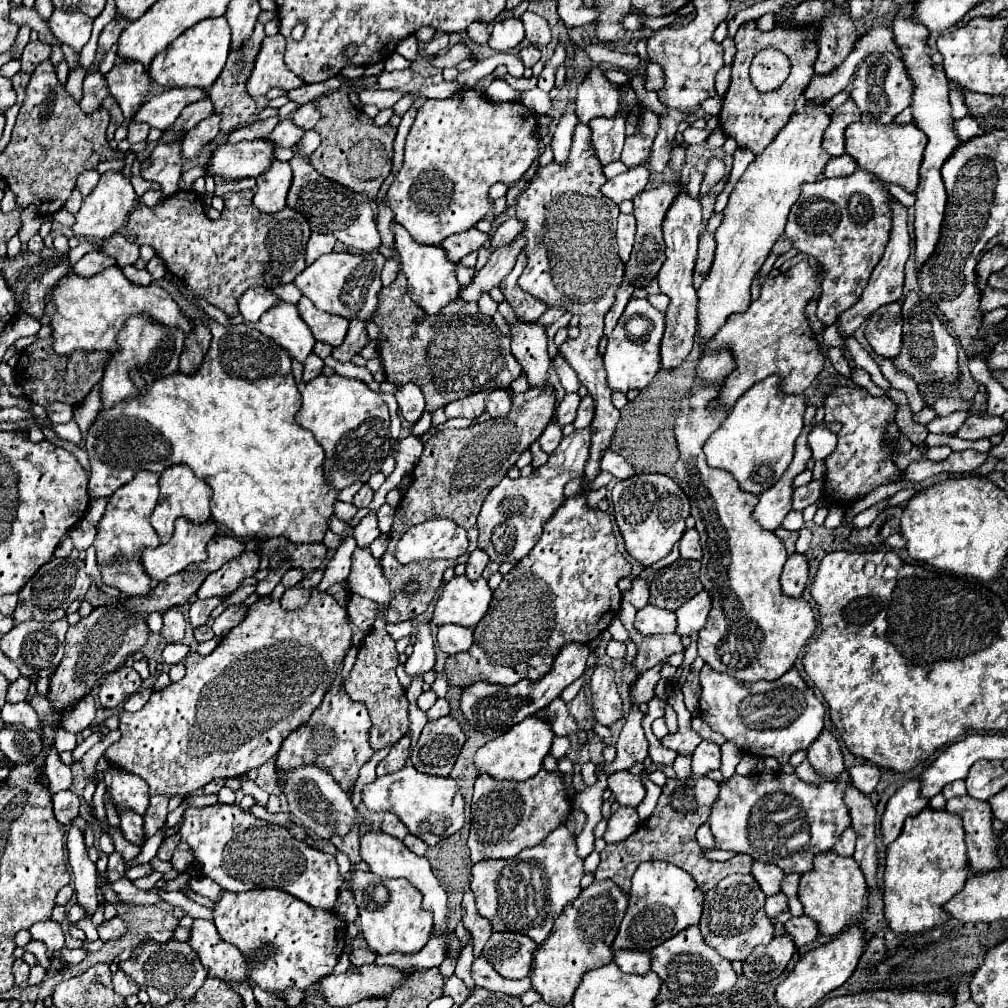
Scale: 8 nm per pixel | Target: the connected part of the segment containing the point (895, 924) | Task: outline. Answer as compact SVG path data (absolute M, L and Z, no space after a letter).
M930 805L904 821L902 833L886 849L884 863L884 917L894 933L922 933L948 919L942 905L968 879L968 857L962 819L956 813L934 811Z

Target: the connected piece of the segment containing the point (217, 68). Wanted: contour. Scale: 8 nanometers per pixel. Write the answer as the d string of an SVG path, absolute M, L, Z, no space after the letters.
M224 17L204 19L182 33L166 51L158 53L150 65L150 77L162 87L200 87L210 89L220 71L224 69L230 49L230 27Z

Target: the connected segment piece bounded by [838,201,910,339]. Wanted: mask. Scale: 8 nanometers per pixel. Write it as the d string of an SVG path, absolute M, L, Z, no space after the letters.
M894 201L892 205L892 235L890 235L890 243L886 247L886 253L882 257L882 261L876 265L876 269L872 271L872 277L868 281L868 287L864 289L860 301L856 305L852 305L850 309L846 309L840 317L838 317L838 335L840 337L852 337L854 331L860 327L860 323L864 323L864 319L878 307L892 303L892 301L900 301L902 299L902 287L904 287L904 263L910 255L910 237L908 237L908 227L906 227L906 207L900 205L898 201Z

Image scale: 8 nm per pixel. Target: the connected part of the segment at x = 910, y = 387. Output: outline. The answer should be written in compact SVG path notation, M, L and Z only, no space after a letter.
M882 359L882 363L880 363L880 369L882 369L884 377L890 381L890 385L892 385L894 389L900 389L900 391L906 393L906 397L908 397L908 401L910 401L912 413L920 411L920 409L922 409L922 397L920 397L920 393L918 393L918 385L914 385L914 379L912 379L912 377L908 377L906 373L900 373L900 371L898 371L896 367L892 367L890 363L892 363L892 359Z

